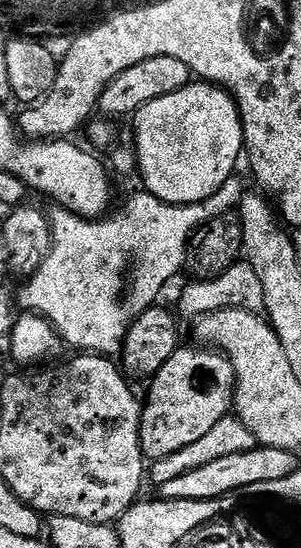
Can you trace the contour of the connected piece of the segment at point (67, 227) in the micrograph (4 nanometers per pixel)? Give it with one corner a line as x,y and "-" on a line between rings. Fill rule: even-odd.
232,177
226,180
223,186
217,190
216,194
210,196
209,199
202,200
201,203
168,203
163,201
159,197
153,195
150,191
144,189
138,190
138,195
133,195
129,199
129,204
125,207
125,212
122,215
115,215
111,219
110,217
86,217
84,214
76,211
69,210
68,207
58,206
57,212
52,212
51,215
51,226
53,229
53,247
49,250
48,257
42,261
41,268
33,272
32,275
28,276
27,283
29,287
20,288
19,291
19,303
25,306
30,312
42,315
49,324
57,330
58,336
62,340
65,339
70,343
71,346
77,347
78,352
81,353
96,353
98,355
104,355
106,357
113,357
120,352
121,348
125,345
125,338
129,332
129,325
131,319
141,315
142,312
146,311
149,307
154,306
158,302
157,299
161,295
161,290
176,277
180,271
183,271
185,267
185,254
189,252
189,241
193,238
194,231
201,226
202,223
208,223
210,219
216,217
216,215
222,214
226,209
233,209
238,206
239,200
243,195
241,190
241,183
237,177
-
129,263
129,279
133,284
129,287
129,296
126,297
125,303
121,300
121,290
125,287
125,266
-
97,315
101,315
102,323
97,323

